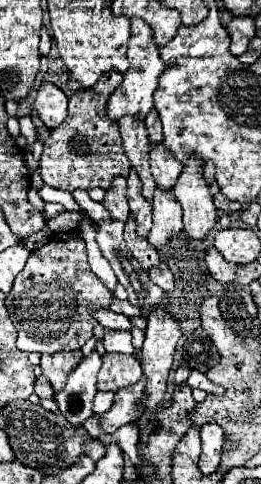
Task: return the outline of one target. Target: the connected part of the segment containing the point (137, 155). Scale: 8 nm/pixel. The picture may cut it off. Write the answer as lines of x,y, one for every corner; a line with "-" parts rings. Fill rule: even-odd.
126,115
120,119
118,125
120,125
120,135
122,135
122,143
124,143
124,151
130,161
130,167
138,173
142,181
142,193
150,201
152,193
156,191
156,183
152,181
152,173
150,173
150,163
148,163
150,141
144,129
144,123
132,115

